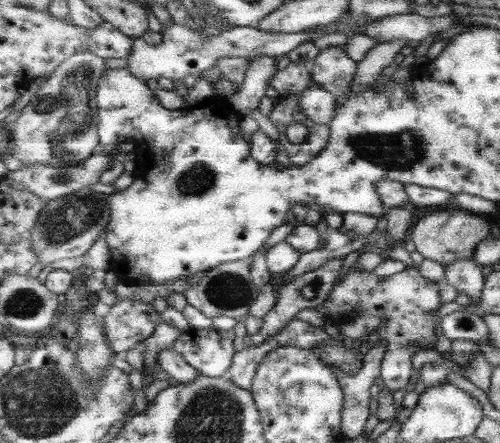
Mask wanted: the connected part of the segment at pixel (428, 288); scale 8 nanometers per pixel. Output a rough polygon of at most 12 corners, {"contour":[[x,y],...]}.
{"contour":[[354,264],[325,321],[383,315],[381,378],[409,385],[411,357],[434,350],[438,285],[415,268],[380,278]]}

